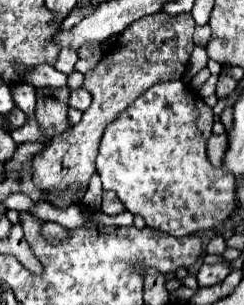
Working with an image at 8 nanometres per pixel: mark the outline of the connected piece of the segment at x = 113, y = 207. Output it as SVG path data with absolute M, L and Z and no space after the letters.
M103 191L101 211L103 211L105 215L117 215L117 213L123 211L123 203L119 201L119 197L115 197L115 193L111 193L111 191Z

